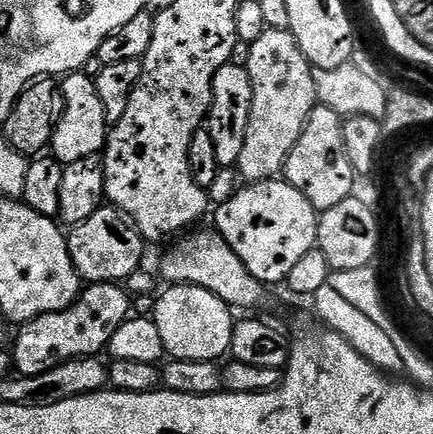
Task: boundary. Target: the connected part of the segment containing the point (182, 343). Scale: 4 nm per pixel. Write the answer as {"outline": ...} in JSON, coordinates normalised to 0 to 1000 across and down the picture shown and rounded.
{"outline":[[[400,654],[381,661],[381,673],[358,684],[346,719],[374,770],[374,797],[400,829],[494,829],[524,823],[536,800],[538,712],[513,687],[485,677],[446,654]]]}

